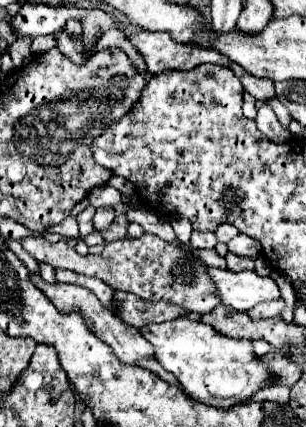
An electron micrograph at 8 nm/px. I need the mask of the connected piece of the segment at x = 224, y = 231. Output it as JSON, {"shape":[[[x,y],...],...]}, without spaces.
{"shape":[[[220,224],[214,232],[216,232],[216,236],[218,236],[218,242],[224,242],[224,244],[226,244],[226,242],[230,242],[240,230],[234,228],[232,224]]]}

